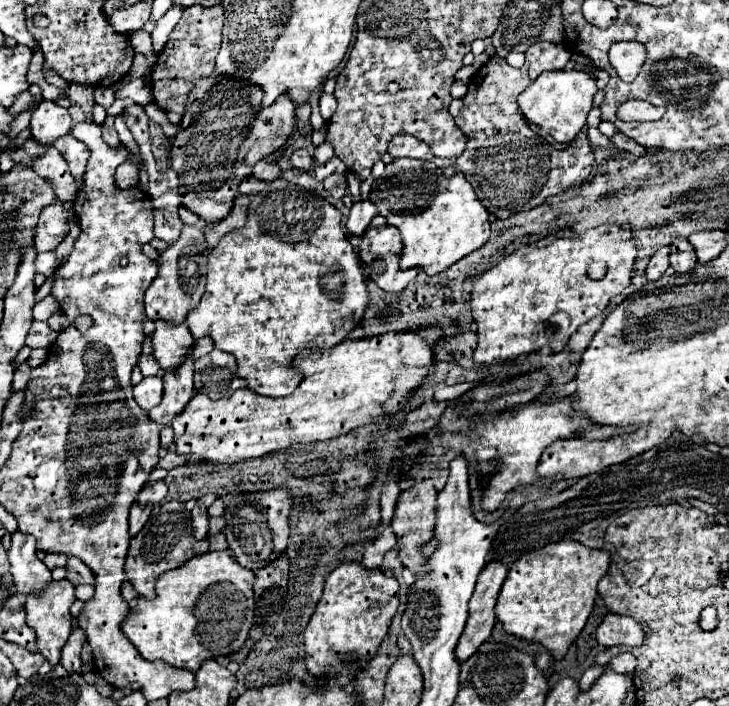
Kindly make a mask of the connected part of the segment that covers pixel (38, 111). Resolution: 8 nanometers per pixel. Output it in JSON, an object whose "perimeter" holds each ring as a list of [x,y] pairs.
{"perimeter":[[[41,100],[31,116],[31,134],[43,144],[67,134],[71,128],[71,114],[53,100]]]}

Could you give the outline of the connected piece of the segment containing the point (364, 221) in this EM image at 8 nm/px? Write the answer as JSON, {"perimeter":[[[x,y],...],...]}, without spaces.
{"perimeter":[[[369,200],[355,202],[351,206],[351,214],[347,218],[347,230],[349,230],[349,234],[361,236],[369,228],[369,224],[371,224],[371,220],[375,216],[377,216],[377,208],[375,208],[373,202],[369,202]]]}

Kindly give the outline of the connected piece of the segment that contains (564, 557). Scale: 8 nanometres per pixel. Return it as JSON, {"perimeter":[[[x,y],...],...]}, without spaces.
{"perimeter":[[[575,540],[555,542],[523,554],[511,566],[495,606],[503,630],[527,642],[543,644],[553,658],[561,660],[593,610],[597,582],[607,572],[609,558],[607,550],[593,550]]]}

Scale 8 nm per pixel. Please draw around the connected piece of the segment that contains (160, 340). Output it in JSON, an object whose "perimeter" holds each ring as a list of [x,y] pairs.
{"perimeter":[[[153,322],[153,324],[155,324],[155,332],[151,336],[153,354],[163,370],[173,370],[191,350],[193,336],[185,324],[181,326],[173,326],[171,322]]]}

